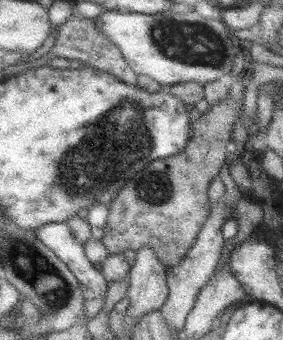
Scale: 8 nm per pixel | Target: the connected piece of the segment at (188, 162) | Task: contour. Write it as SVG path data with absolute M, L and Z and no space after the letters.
M240 46L238 61L234 64L232 83L228 97L192 122L192 143L176 155L154 160L148 167L139 171L122 189L116 200L112 200L108 223L104 227L104 236L100 239L109 254L121 254L126 249L138 251L148 244L160 261L166 266L182 263L188 252L197 242L199 233L211 215L212 179L217 177L228 153L224 145L231 140L232 128L237 121L243 102L245 83L240 79L239 69L246 61L245 46Z

